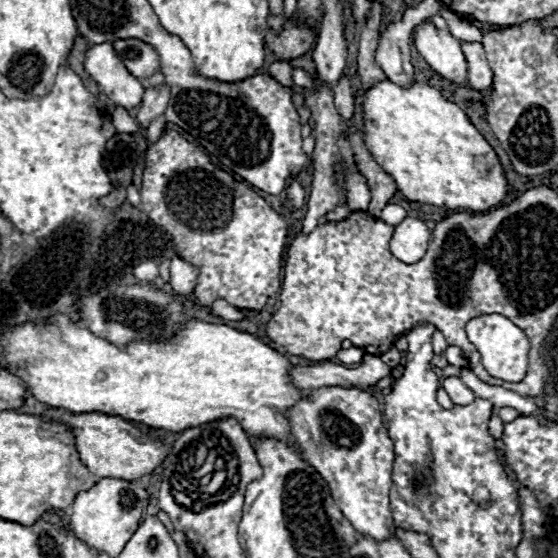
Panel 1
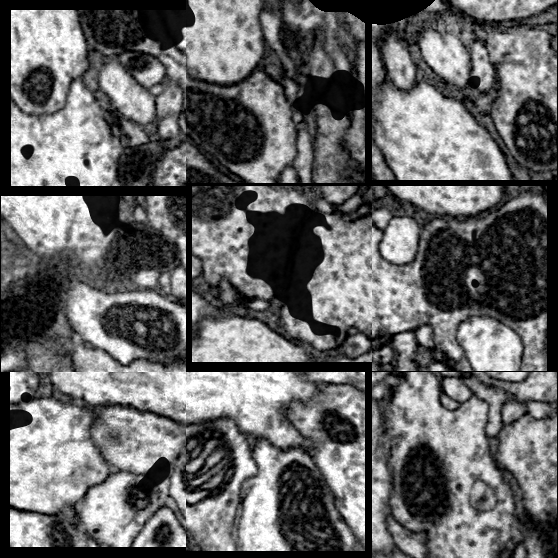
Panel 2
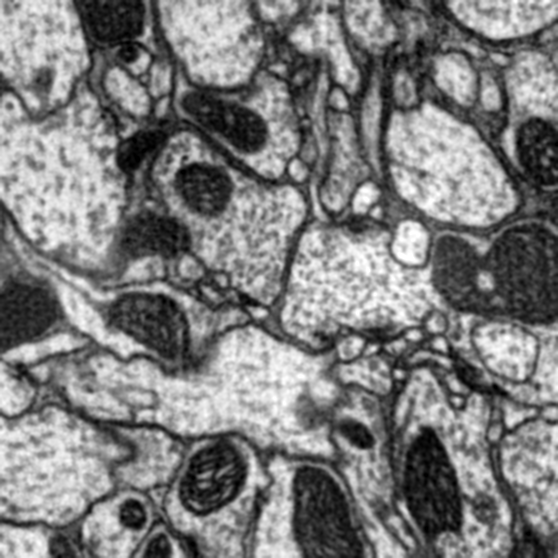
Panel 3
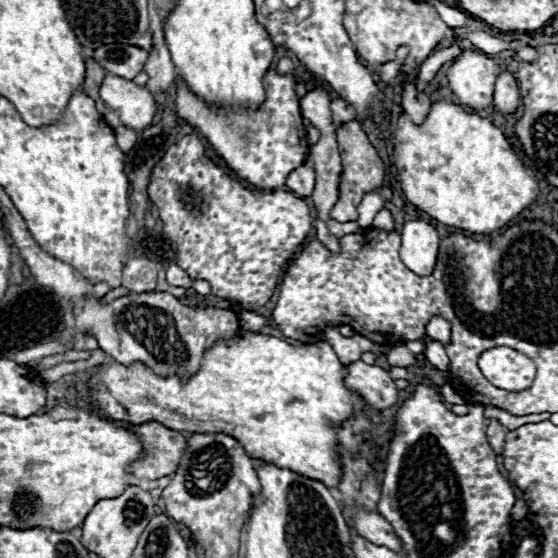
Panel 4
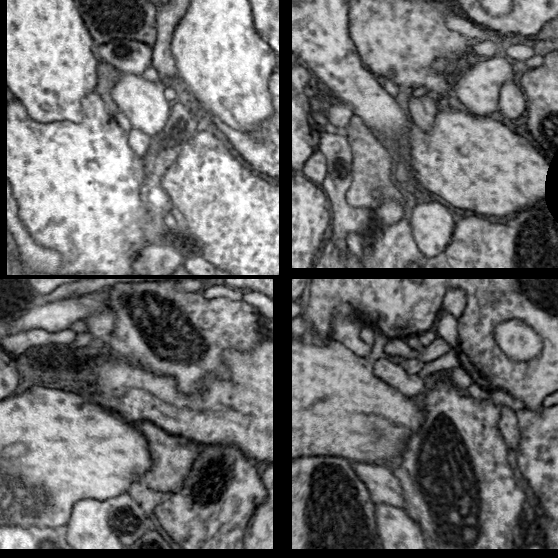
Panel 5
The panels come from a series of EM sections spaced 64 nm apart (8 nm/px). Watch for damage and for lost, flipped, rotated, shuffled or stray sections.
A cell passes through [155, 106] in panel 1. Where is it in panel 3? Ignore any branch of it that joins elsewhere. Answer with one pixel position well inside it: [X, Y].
[161, 75]

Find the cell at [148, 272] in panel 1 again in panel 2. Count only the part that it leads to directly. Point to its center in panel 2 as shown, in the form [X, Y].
[148, 280]

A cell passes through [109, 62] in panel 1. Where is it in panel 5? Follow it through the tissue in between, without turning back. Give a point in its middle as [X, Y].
[145, 104]

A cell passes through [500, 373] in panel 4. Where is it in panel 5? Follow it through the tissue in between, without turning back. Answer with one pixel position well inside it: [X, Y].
[516, 338]

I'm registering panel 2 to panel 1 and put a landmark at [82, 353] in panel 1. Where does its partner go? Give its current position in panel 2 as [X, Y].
[83, 363]

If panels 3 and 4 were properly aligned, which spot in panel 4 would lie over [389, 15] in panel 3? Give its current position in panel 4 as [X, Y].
[396, 14]

